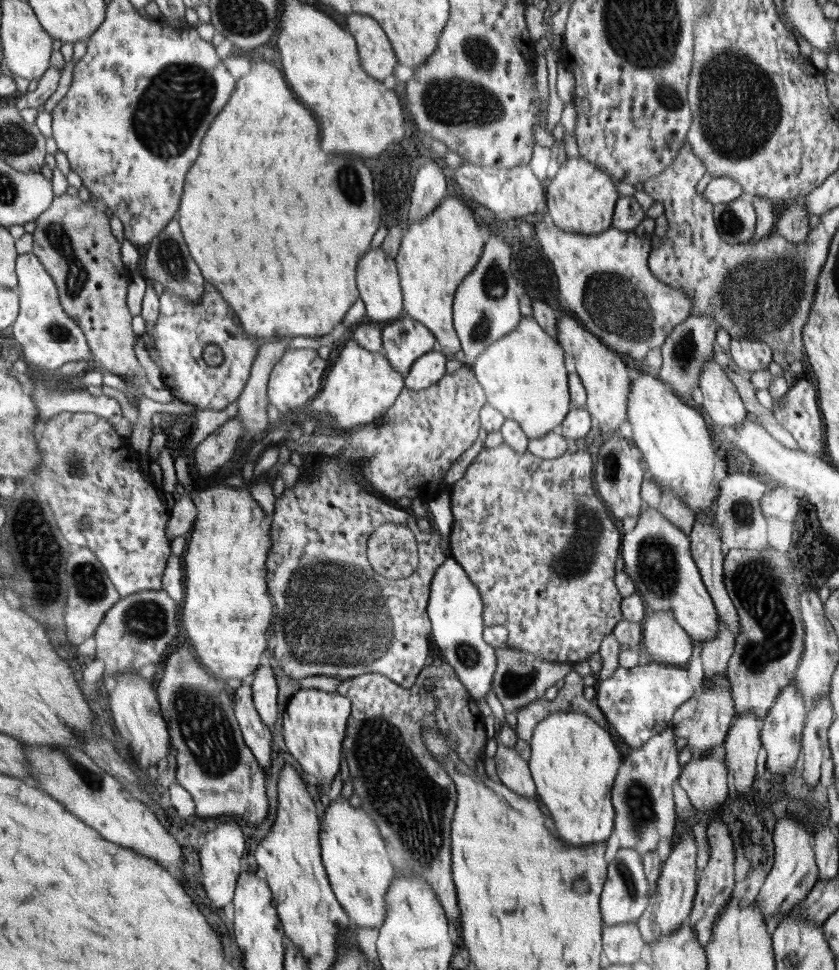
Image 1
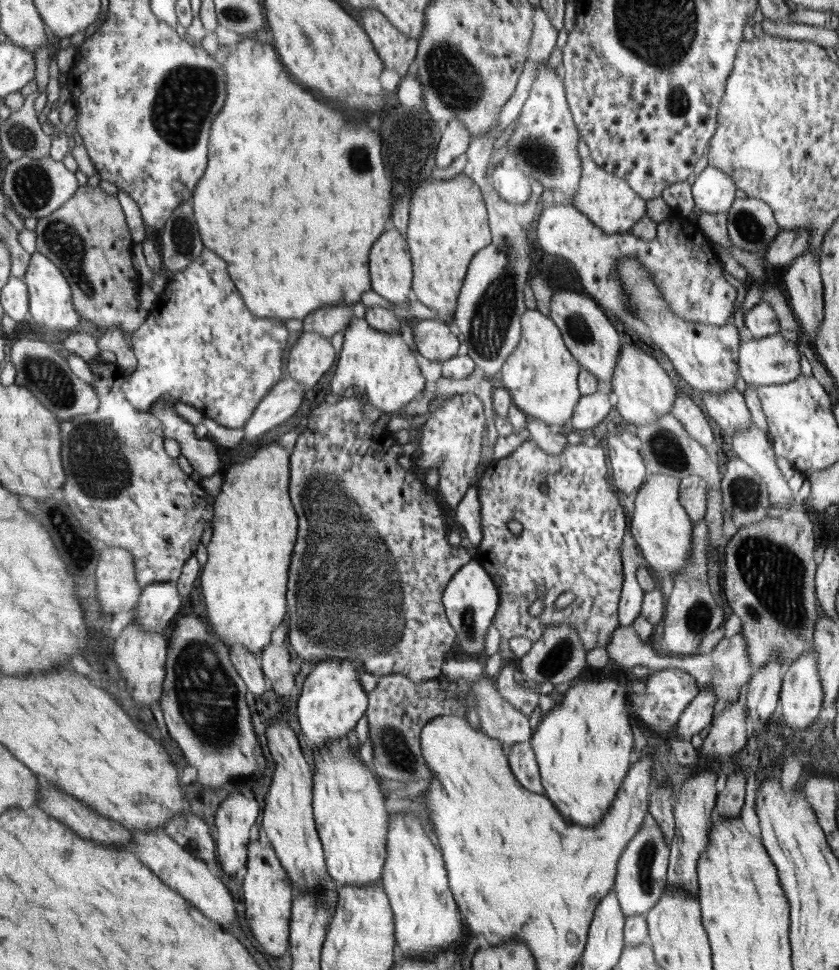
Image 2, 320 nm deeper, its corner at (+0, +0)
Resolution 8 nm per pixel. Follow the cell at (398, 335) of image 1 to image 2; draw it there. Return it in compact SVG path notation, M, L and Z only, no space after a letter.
M422 319L410 322L416 348L428 360L446 361L454 358L463 348L448 324L438 319Z

